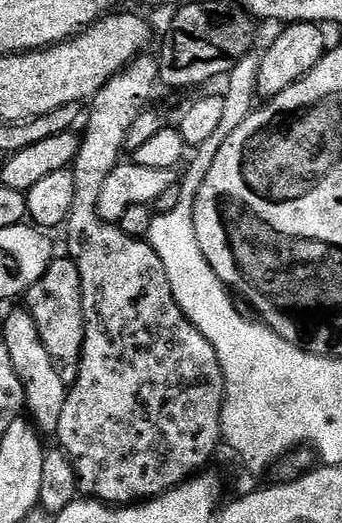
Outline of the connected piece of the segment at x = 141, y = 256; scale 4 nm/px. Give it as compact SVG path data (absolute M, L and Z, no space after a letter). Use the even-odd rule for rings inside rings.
M139 56L120 71L100 93L89 103L90 119L86 122L86 131L81 131L76 160L73 164L74 179L76 180L76 197L72 200L72 212L65 224L66 246L68 256L80 268L80 284L82 285L82 299L84 300L84 348L82 359L78 369L78 379L73 386L69 387L64 400L64 413L60 416L58 433L56 435L57 445L70 458L72 468L76 472L78 481L78 493L87 499L104 502L107 506L128 506L147 501L152 498L159 498L169 490L179 486L181 482L189 482L195 474L203 469L202 466L218 450L218 442L223 441L222 437L222 401L226 395L226 381L224 372L220 368L220 360L216 356L216 348L208 344L203 336L191 322L186 319L180 304L176 304L176 296L172 296L172 284L168 284L168 272L164 272L164 264L160 256L151 248L149 242L128 236L122 231L121 225L113 222L106 222L98 215L100 204L100 188L104 188L104 180L112 176L112 172L120 165L126 150L128 132L137 118L151 109L154 98L154 89L160 86L160 62L157 57L146 58Z

